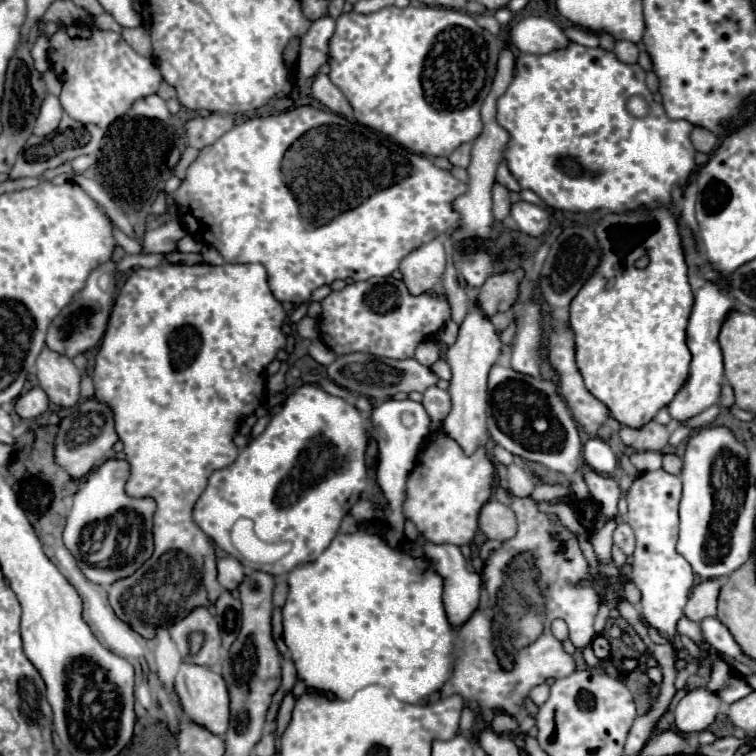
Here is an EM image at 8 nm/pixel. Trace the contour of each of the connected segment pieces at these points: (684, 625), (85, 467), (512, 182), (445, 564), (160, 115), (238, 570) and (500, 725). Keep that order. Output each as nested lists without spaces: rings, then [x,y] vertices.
[[[682,618],[682,620],[678,622],[678,632],[680,632],[680,634],[686,634],[688,638],[692,638],[698,646],[702,646],[702,648],[710,648],[710,646],[702,640],[702,632],[700,632],[700,628],[698,628],[694,622]]]
[[[88,398],[68,418],[62,418],[60,430],[56,436],[56,448],[54,448],[56,462],[72,478],[82,478],[94,466],[98,466],[102,460],[106,460],[112,454],[110,450],[114,448],[116,442],[118,442],[118,434],[116,434],[112,410],[104,402],[100,402],[96,398]]]
[[[504,160],[500,162],[500,166],[498,166],[498,170],[496,170],[496,180],[498,180],[500,184],[504,184],[508,190],[520,192],[520,184],[518,184],[516,178],[510,174],[510,170],[508,170],[508,166],[506,166]]]
[[[424,540],[422,550],[434,570],[444,576],[444,606],[450,622],[454,626],[462,626],[470,612],[478,606],[480,596],[480,576],[468,572],[466,558],[460,548],[454,544],[434,544]]]
[[[150,94],[146,98],[140,98],[132,104],[132,112],[136,116],[146,116],[146,118],[156,118],[156,120],[166,120],[170,116],[166,102],[158,94]]]
[[[232,556],[218,558],[216,568],[218,568],[218,582],[220,582],[220,586],[224,586],[226,590],[238,588],[238,584],[244,578],[244,566],[238,560],[234,560]]]
[[[498,712],[496,718],[494,718],[494,722],[492,722],[492,726],[494,726],[496,732],[512,732],[512,734],[516,734],[516,726],[518,726],[518,722],[516,722],[514,718],[510,718],[510,716]]]

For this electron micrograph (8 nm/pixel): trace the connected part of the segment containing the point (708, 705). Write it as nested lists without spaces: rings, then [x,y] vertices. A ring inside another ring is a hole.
[[[706,686],[690,690],[674,710],[678,732],[692,734],[706,730],[714,722],[720,706],[722,698],[716,692],[710,692]]]

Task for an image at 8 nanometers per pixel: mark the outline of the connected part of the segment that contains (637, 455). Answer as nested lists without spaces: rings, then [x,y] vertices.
[[[634,452],[630,456],[630,462],[638,468],[640,474],[646,474],[646,472],[654,472],[654,470],[662,468],[662,454],[658,454],[658,452]]]

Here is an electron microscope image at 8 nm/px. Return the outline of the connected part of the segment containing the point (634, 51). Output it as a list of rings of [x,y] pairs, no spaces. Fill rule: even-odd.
[[[618,40],[616,46],[614,46],[614,54],[620,60],[626,60],[626,62],[636,62],[638,60],[638,48],[636,48],[634,42],[628,42],[628,40]]]

